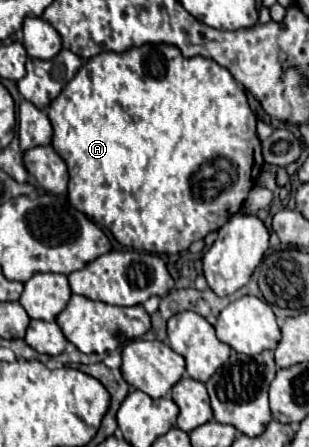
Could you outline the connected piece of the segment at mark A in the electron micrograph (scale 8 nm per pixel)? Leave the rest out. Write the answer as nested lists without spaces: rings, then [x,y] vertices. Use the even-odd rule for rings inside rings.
[[[148,43],[142,47],[130,47],[122,53],[104,51],[88,59],[86,65],[80,67],[76,77],[62,89],[62,93],[50,103],[48,117],[54,127],[52,147],[58,151],[58,155],[66,161],[70,183],[68,183],[68,199],[82,211],[86,217],[90,217],[100,227],[108,229],[118,243],[124,247],[146,251],[154,255],[172,255],[186,251],[190,243],[204,239],[208,233],[218,231],[244,203],[250,189],[256,185],[260,177],[260,169],[264,165],[262,153],[260,153],[260,139],[256,135],[256,117],[248,105],[246,91],[236,83],[236,79],[230,75],[226,67],[220,67],[216,61],[206,57],[190,57],[186,59],[176,45],[166,43]]]

